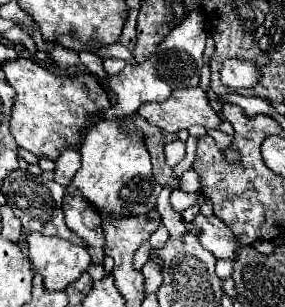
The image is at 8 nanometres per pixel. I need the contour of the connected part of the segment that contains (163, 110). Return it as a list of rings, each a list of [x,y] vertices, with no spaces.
[[[200,87],[176,89],[176,93],[162,103],[144,103],[138,113],[152,125],[174,133],[192,125],[202,125],[206,129],[218,129],[222,125],[220,115],[210,107]]]

